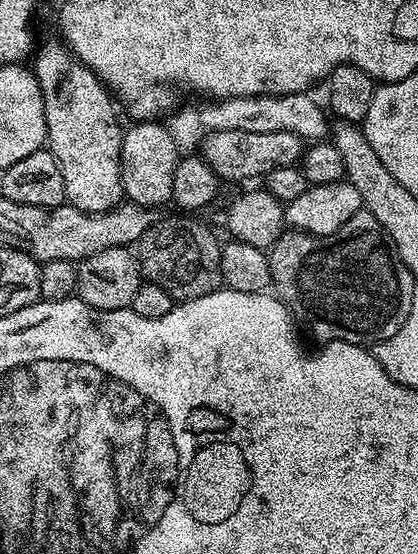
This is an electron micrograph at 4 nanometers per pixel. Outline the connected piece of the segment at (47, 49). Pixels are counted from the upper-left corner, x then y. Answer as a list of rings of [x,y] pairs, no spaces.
[[[56,43],[40,45],[31,63],[45,104],[47,150],[59,166],[59,174],[63,174],[66,201],[84,212],[109,212],[125,196],[121,181],[123,128],[117,125],[113,113],[115,100],[64,43]]]

